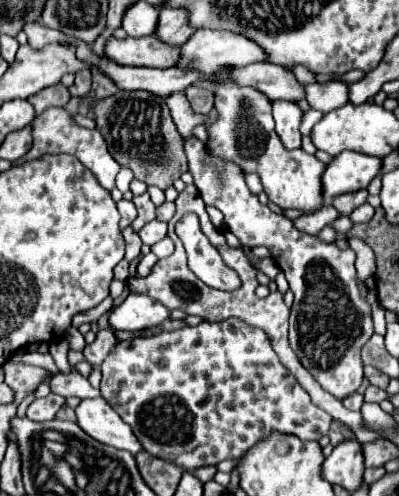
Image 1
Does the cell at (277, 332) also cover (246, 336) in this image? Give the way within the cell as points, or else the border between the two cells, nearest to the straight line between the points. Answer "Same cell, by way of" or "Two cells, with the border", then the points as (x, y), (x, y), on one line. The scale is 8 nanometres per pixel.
Two cells, with the border (210, 322), (223, 322), (228, 320), (228, 318), (237, 318), (247, 325), (262, 329), (270, 339), (272, 348), (278, 355), (279, 361), (289, 370)

